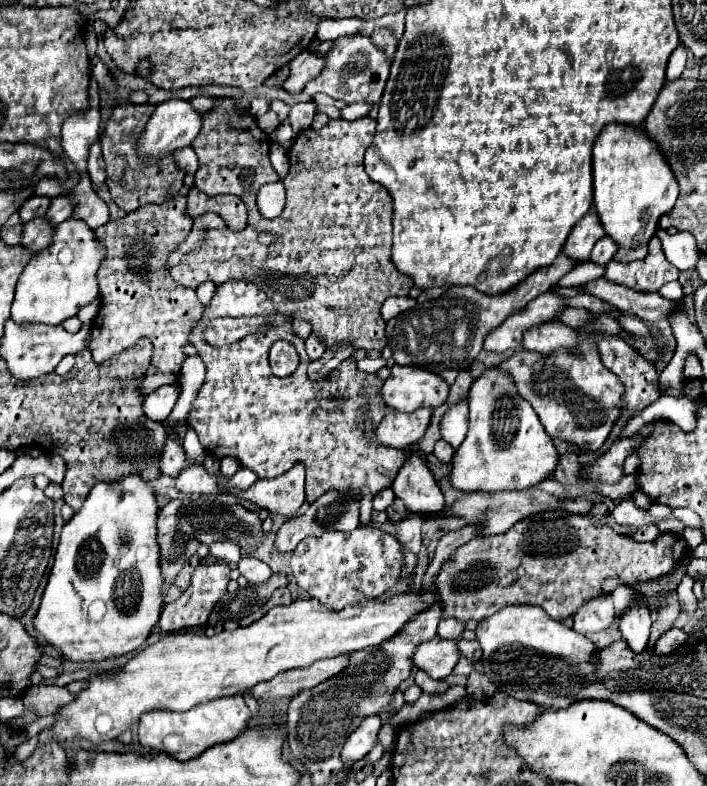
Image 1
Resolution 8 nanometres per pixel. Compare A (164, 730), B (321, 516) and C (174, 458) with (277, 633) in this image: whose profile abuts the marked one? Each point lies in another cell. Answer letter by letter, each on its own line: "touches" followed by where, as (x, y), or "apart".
A: touches (187, 709)
B: apart
C: apart

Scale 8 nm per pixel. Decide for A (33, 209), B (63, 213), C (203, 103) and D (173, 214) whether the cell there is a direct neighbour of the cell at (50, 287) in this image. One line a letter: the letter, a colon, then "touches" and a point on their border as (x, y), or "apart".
A: apart
B: touches (63, 221)
C: apart
D: touches (102, 261)

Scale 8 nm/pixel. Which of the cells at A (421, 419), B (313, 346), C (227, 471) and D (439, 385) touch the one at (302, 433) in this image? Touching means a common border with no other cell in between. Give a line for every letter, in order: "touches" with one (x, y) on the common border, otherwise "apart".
A: touches (390, 445)
B: touches (306, 351)
C: touches (232, 457)
D: touches (382, 395)

